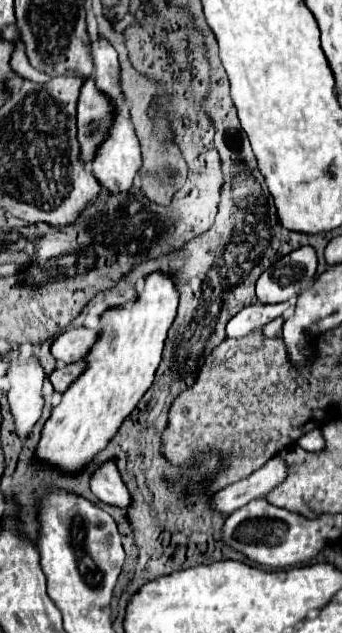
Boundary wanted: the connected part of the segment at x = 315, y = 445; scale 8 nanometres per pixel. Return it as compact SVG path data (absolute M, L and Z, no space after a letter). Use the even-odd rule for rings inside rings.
M316 428L308 434L304 434L298 440L298 445L307 452L320 452L324 448L324 440L322 440L322 432Z

